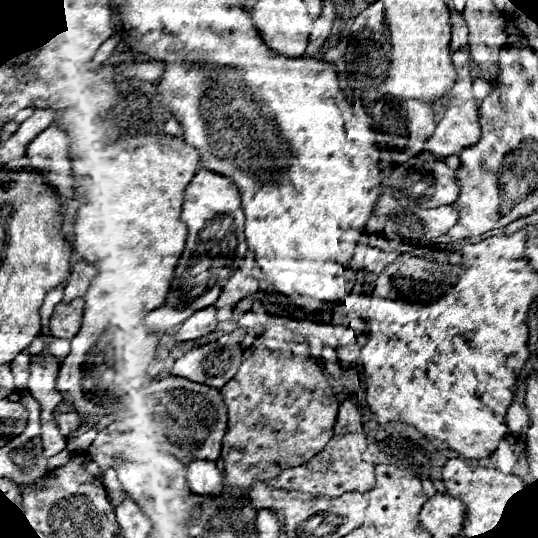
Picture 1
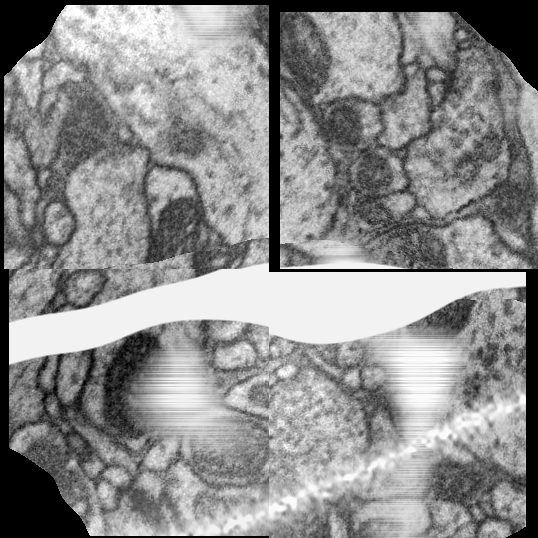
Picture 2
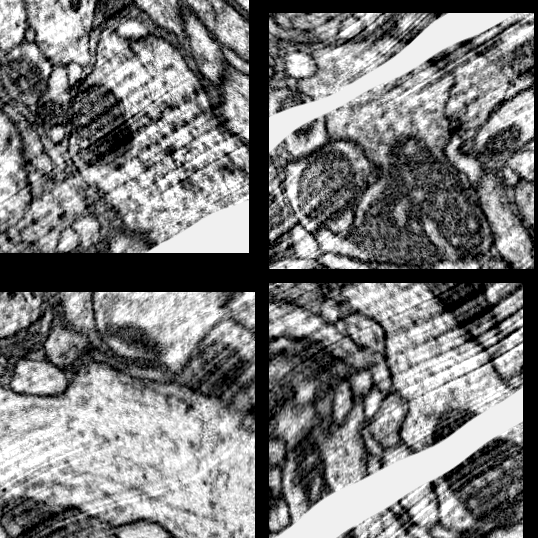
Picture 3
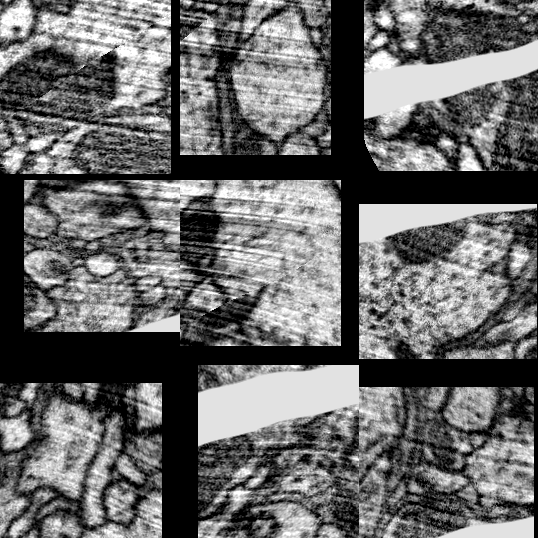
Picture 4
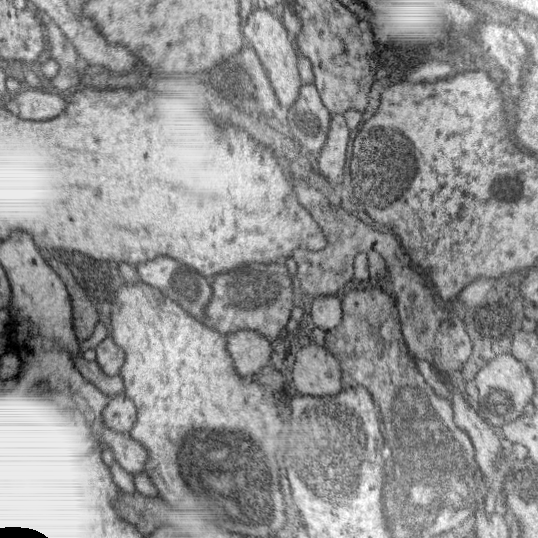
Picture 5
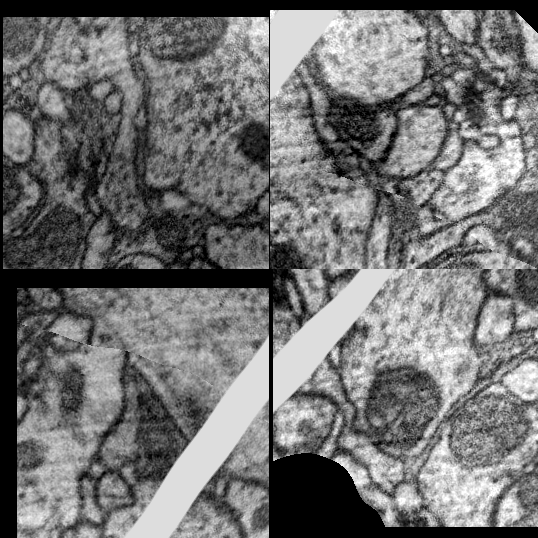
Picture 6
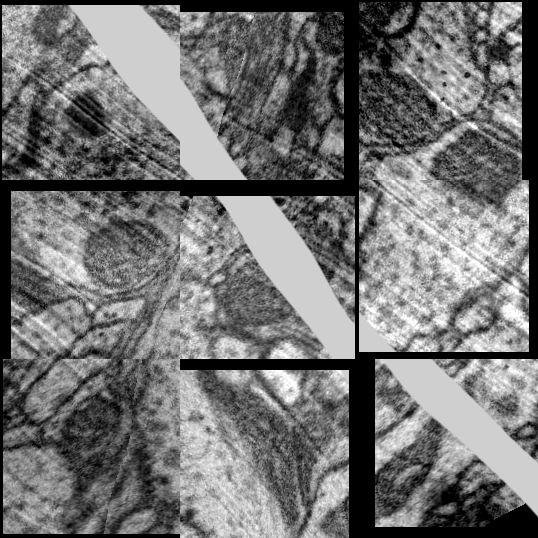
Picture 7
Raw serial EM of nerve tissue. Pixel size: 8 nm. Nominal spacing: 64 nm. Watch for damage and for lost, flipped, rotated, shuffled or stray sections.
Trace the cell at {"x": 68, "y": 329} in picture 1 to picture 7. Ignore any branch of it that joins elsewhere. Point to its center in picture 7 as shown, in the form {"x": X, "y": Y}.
{"x": 476, "y": 313}

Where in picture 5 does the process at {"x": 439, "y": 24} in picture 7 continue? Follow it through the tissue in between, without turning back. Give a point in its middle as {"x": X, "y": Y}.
{"x": 338, "y": 471}

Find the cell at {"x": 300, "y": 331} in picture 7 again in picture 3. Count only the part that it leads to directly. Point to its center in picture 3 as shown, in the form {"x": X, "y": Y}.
{"x": 513, "y": 294}

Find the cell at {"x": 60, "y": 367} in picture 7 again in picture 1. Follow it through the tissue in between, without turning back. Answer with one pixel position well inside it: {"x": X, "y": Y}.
{"x": 457, "y": 121}

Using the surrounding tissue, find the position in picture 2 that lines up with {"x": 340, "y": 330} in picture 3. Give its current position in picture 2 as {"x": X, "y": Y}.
{"x": 38, "y": 205}

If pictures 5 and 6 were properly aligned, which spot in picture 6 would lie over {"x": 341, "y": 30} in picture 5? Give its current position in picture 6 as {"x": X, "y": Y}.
{"x": 507, "y": 161}

